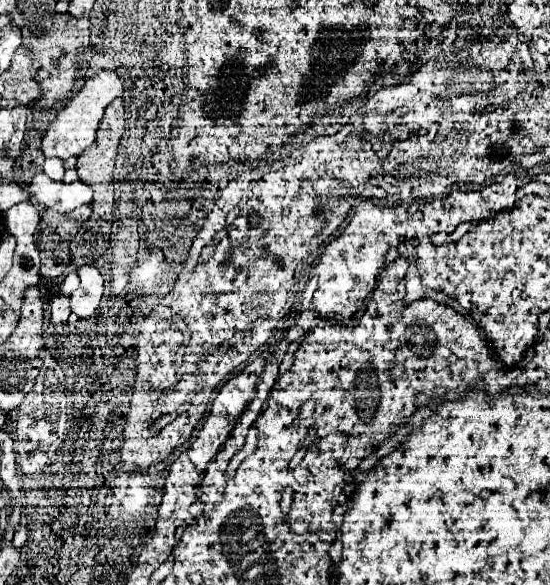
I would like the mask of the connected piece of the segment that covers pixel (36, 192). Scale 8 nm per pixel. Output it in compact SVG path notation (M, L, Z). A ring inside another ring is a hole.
M45 173L33 177L33 181L27 185L27 195L27 199L35 201L35 205L55 209L59 213L69 213L79 205L93 201L93 191L83 181L61 183L49 179Z

